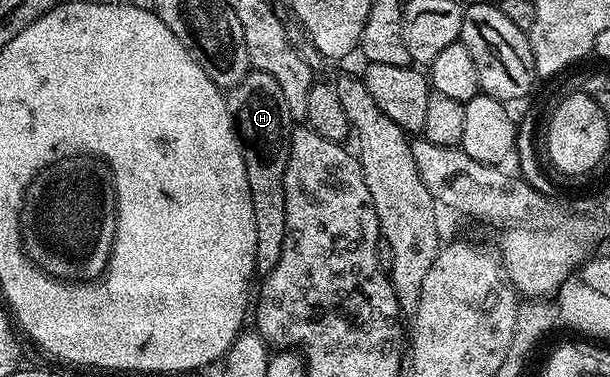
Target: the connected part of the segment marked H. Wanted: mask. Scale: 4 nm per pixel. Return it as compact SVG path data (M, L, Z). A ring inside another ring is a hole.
M250 70L239 85L227 95L233 122L243 144L247 185L251 189L251 205L255 209L255 265L256 274L264 277L279 265L283 241L287 233L287 205L285 204L285 170L295 120L287 109L287 97L279 89L279 81L271 73Z

